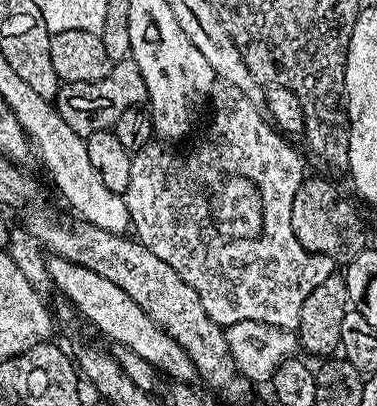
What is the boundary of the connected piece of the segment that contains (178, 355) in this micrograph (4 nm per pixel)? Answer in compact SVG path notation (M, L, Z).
M50 255L45 264L45 270L52 284L59 290L62 297L72 303L76 313L93 324L113 344L127 346L134 350L139 358L151 362L158 371L171 377L178 383L192 383L197 375L197 368L191 362L190 356L173 338L166 334L122 289L100 277L95 271L79 266L63 259L61 256Z

